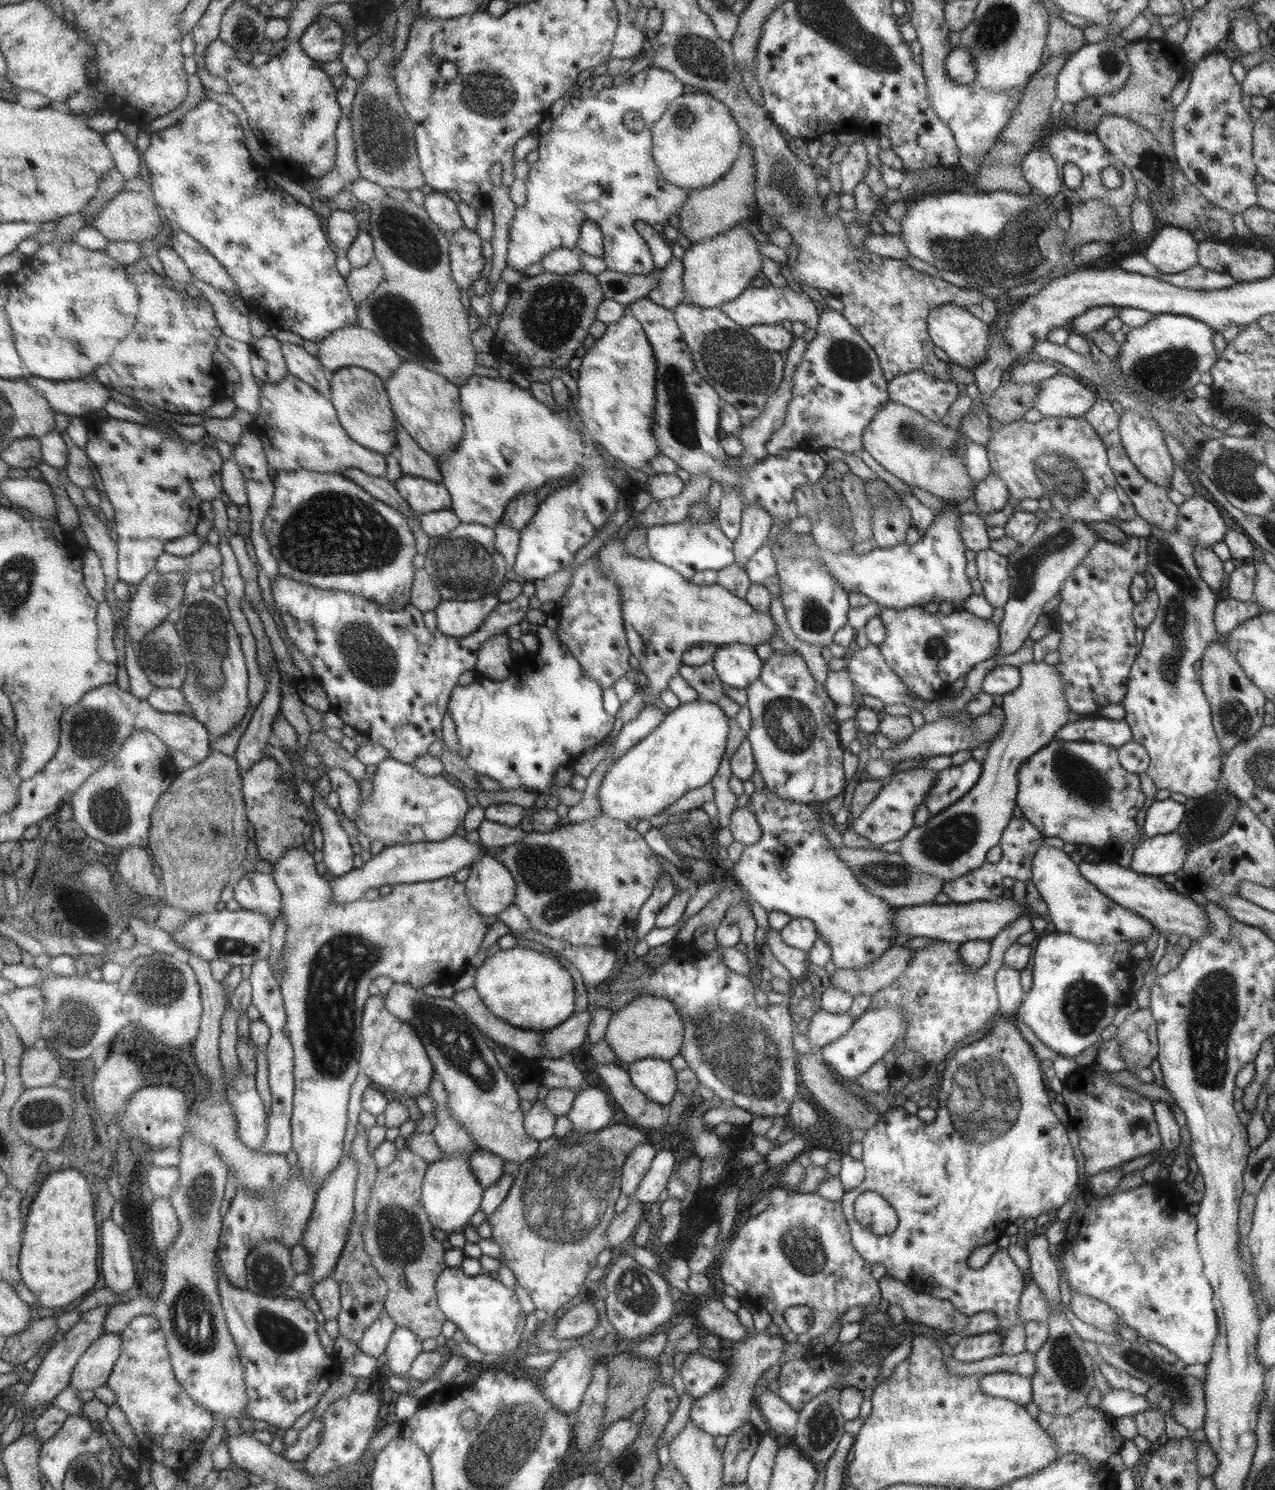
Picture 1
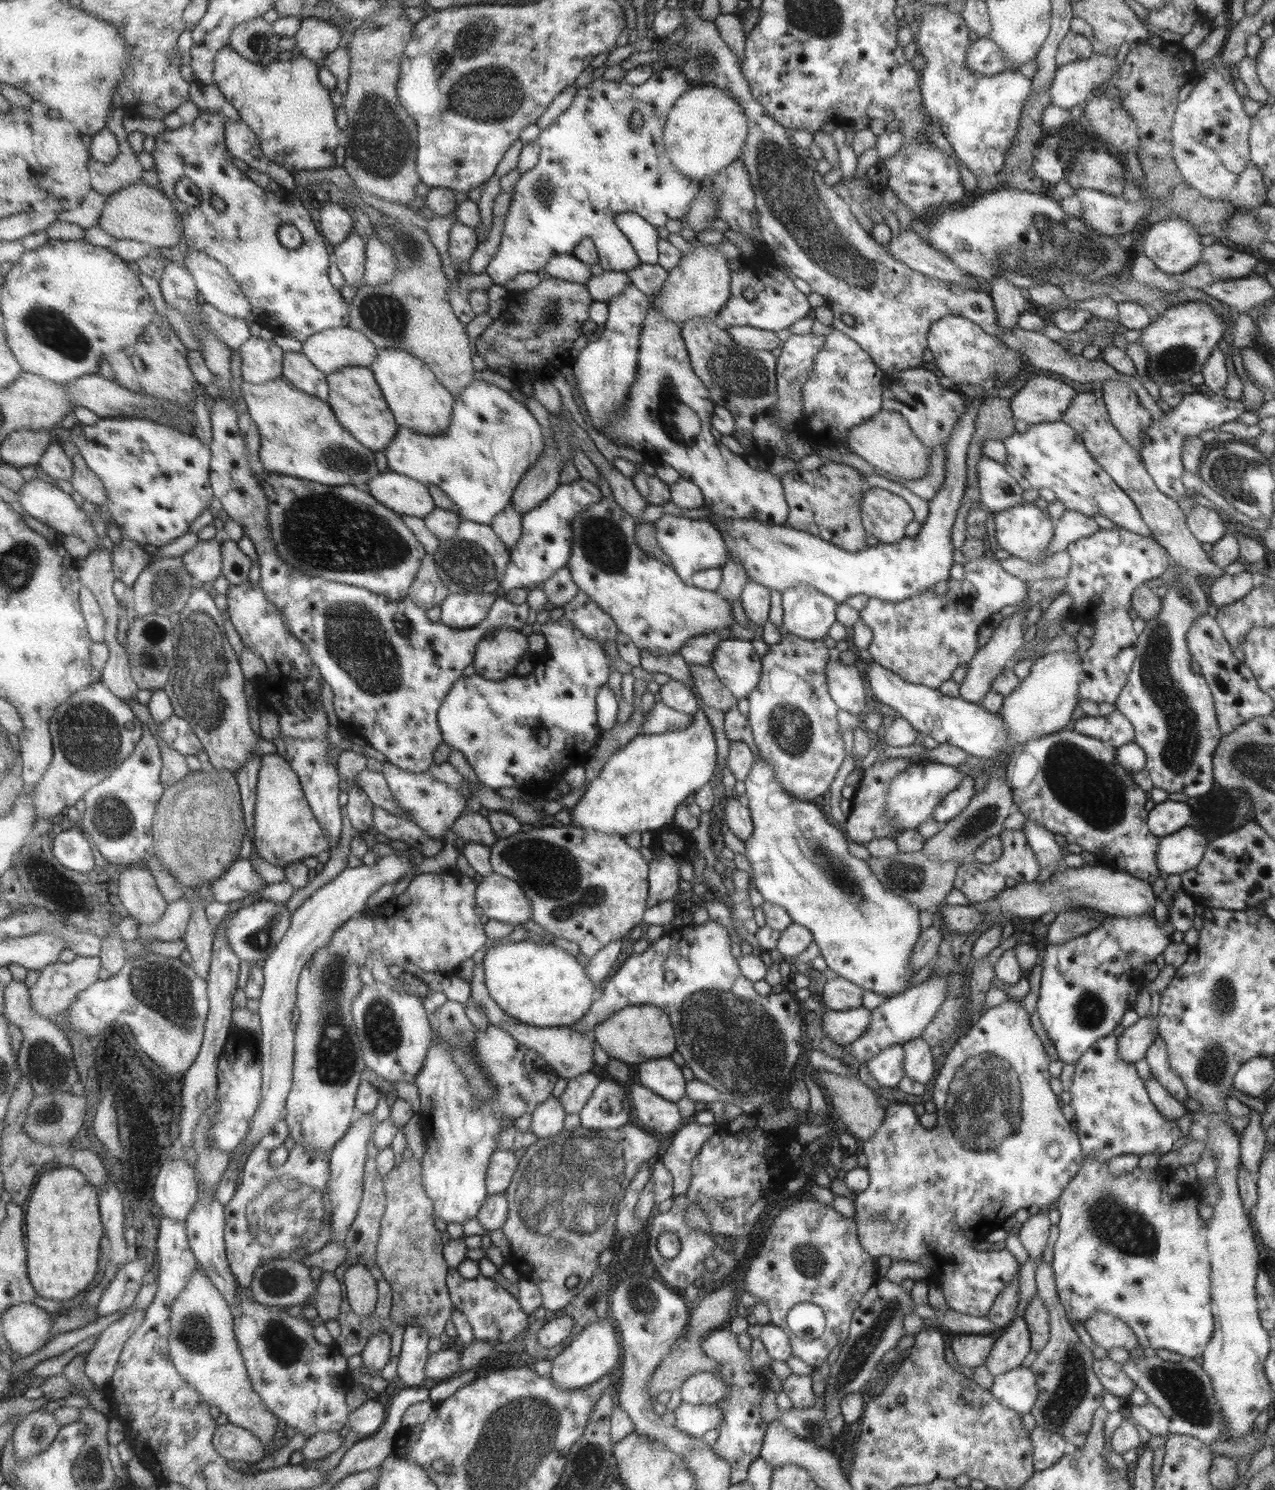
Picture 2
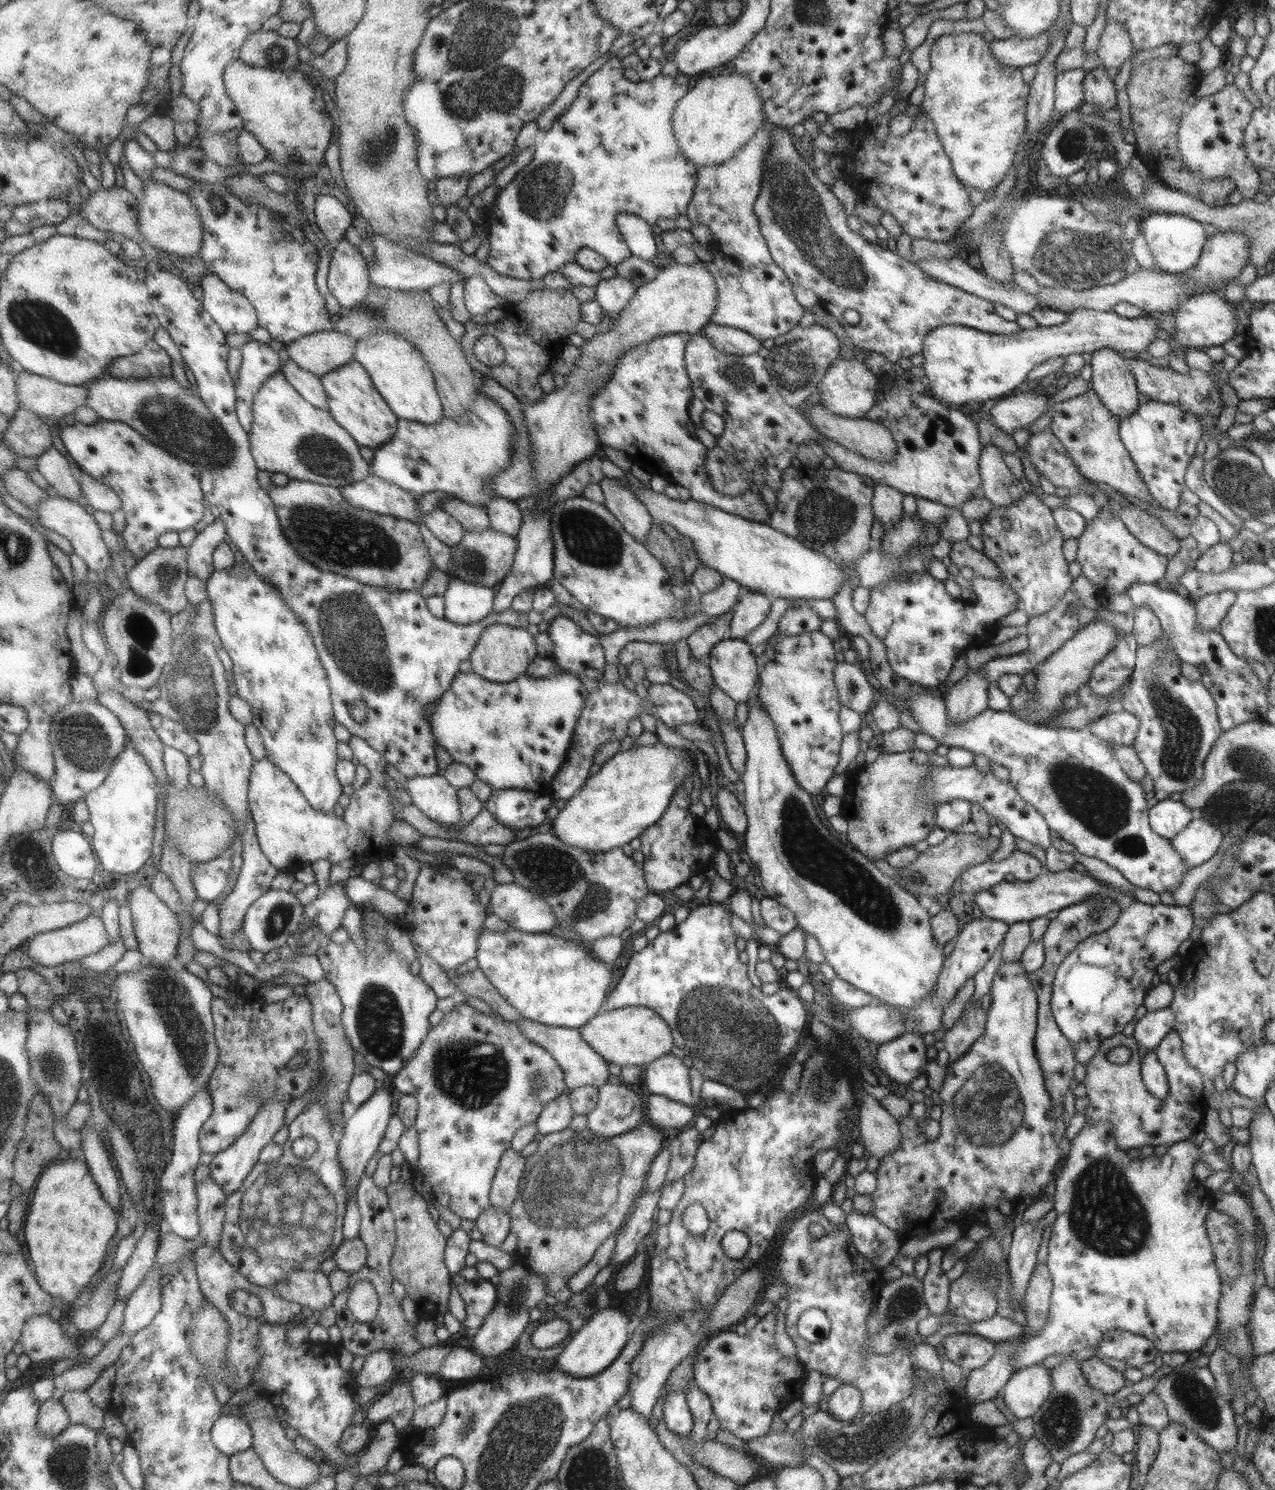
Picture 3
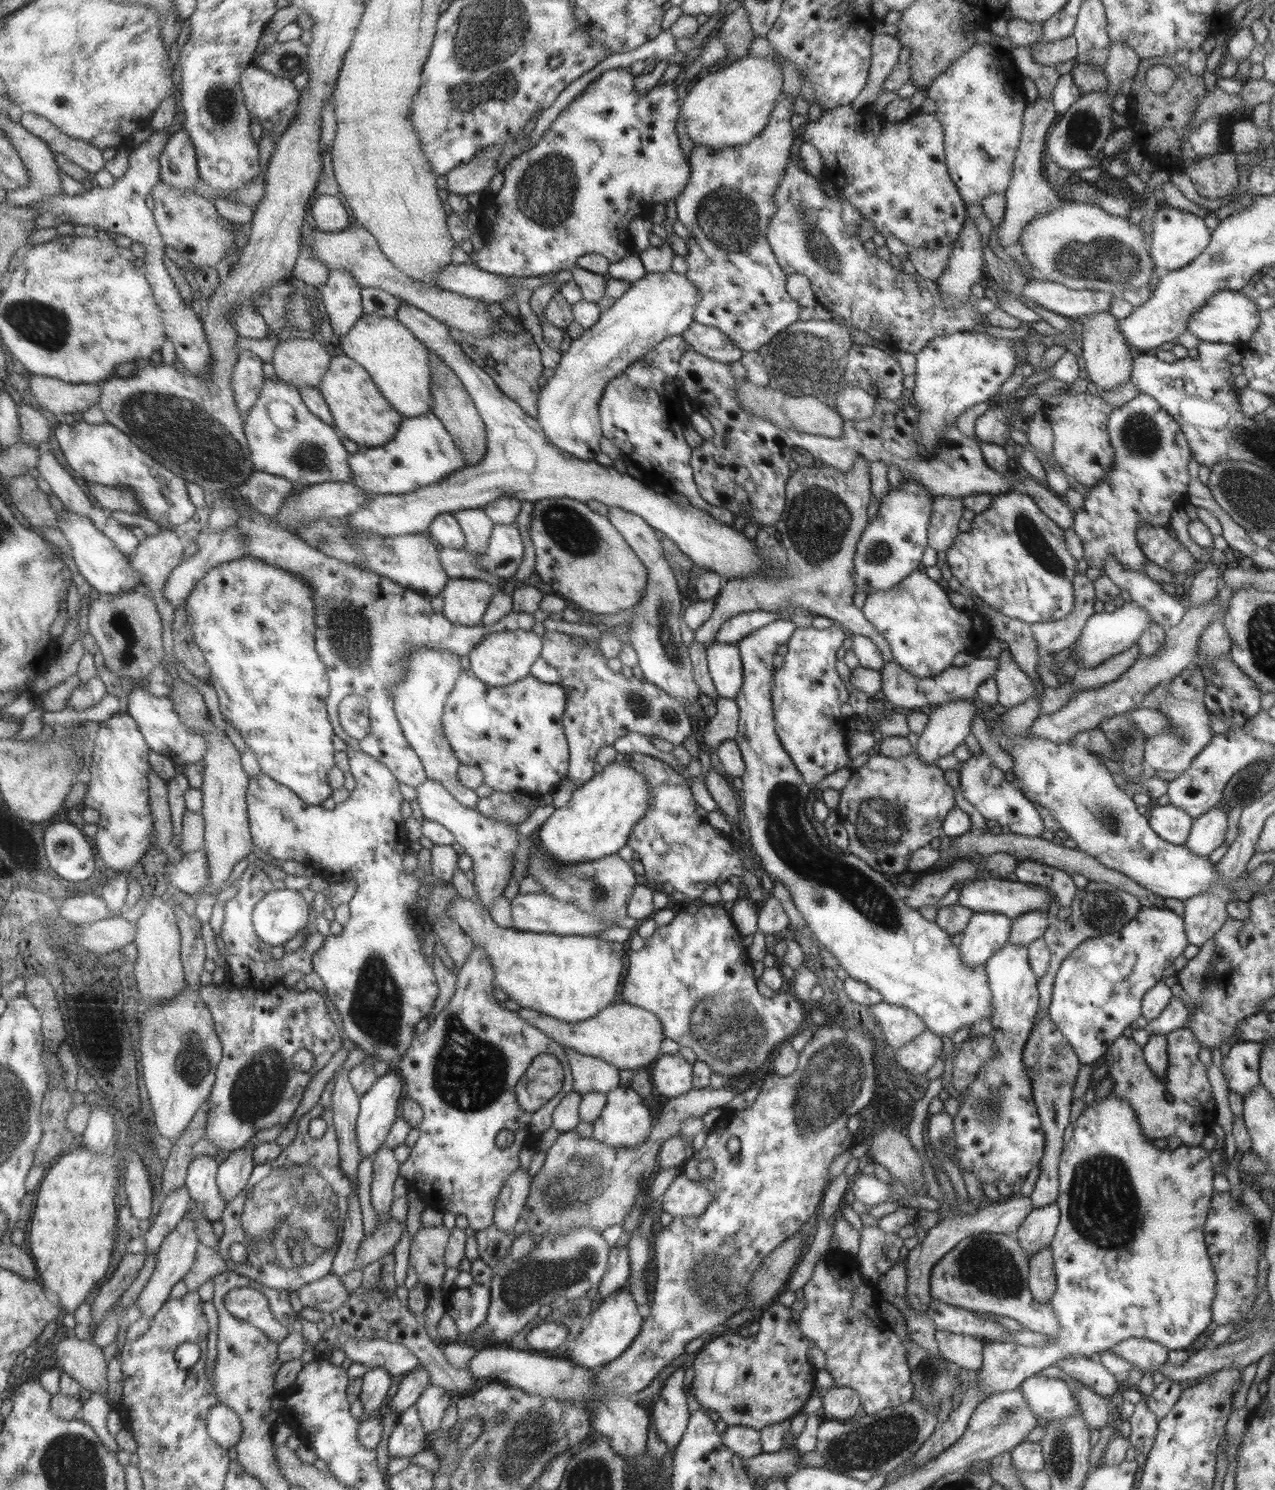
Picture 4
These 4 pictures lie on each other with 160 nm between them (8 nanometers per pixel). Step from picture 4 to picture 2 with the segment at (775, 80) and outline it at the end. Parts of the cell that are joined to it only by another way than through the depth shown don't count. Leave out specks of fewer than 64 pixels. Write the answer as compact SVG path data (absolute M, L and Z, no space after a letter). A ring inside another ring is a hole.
M690 85L669 109L663 129L664 149L675 170L699 181L717 174L739 158L747 129L742 106L727 89L715 85Z

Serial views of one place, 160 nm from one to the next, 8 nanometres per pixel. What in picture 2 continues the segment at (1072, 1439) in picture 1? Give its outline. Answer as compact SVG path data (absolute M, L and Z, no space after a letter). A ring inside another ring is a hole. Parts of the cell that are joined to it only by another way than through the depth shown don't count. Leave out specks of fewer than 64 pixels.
M1035 1426L1030 1431L1029 1438L1035 1471L1042 1471L1053 1466L1069 1450L1062 1436L1047 1432L1042 1429L1042 1426Z

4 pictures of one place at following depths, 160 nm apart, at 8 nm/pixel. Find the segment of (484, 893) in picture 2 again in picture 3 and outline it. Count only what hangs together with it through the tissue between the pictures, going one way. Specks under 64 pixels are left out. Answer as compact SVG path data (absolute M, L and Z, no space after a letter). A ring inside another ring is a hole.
M515 882L496 883L488 907L488 911L507 922L510 929L523 933L549 933L549 929L557 927L552 908Z

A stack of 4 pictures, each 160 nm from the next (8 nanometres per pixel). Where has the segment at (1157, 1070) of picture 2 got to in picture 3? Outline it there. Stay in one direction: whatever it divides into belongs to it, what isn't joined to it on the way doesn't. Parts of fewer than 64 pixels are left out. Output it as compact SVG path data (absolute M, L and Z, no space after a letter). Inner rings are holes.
M1171 1029L1153 1050L1163 1066L1168 1082L1168 1093L1162 1099L1155 1098L1143 1084L1137 1048L1133 1037L1117 1033L1106 1038L1099 1045L1097 1054L1085 1064L1085 1098L1089 1101L1088 1107L1084 1110L1086 1124L1109 1122L1116 1147L1124 1151L1147 1144L1155 1147L1187 1141L1193 1132L1201 1128L1204 1112L1208 1108L1202 1093L1202 1078L1185 1060L1179 1035ZM1115 1046L1129 1048L1130 1057L1126 1063L1111 1063L1105 1057L1105 1053Z

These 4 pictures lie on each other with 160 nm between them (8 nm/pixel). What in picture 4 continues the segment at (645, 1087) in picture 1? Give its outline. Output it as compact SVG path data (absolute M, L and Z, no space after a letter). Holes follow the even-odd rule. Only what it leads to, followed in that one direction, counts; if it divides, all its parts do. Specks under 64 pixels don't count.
M679 1053L661 1055L651 1070L654 1090L666 1098L686 1093L691 1087L692 1064L686 1062Z

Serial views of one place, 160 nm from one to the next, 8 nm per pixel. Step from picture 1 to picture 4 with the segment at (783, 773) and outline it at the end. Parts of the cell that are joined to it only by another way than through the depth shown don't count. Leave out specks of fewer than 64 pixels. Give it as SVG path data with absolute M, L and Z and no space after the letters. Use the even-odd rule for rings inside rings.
M833 623L831 626L828 626L824 629L818 629L815 627L803 627L803 628L797 628L794 627L792 629L791 636L789 637L789 640L786 642L787 645L787 652L785 653L783 665L781 665L780 668L775 669L773 673L773 686L771 689L771 702L772 702L772 709L773 709L773 716L774 716L774 729L777 735L777 738L779 739L779 742L781 743L781 746L783 747L783 750L790 756L790 759L793 761L793 764L796 766L796 769L799 771L799 774L801 775L801 778L803 779L803 782L805 783L805 786L808 786L810 789L813 789L815 791L815 784L819 782L824 776L827 776L827 774L833 774L835 770L839 770L839 768L843 768L843 766L848 766L848 762L850 761L850 757L848 756L848 750L847 750L847 738L846 734L848 734L847 730L847 723L848 723L848 717L844 717L840 713L840 706L847 702L848 699L848 693L845 689L845 684L841 679L839 679L839 676L837 675L837 671L835 671L835 651L839 646L841 646L841 642L845 640L845 636L847 634L847 631L845 631L842 626L839 623Z

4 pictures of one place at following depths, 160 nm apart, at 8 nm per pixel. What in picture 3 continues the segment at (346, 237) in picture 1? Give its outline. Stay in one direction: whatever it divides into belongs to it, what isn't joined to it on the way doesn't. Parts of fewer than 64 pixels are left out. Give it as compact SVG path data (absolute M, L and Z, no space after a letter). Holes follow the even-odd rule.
M319 194L314 200L315 224L330 242L343 238L345 230L351 225L351 215L337 198Z

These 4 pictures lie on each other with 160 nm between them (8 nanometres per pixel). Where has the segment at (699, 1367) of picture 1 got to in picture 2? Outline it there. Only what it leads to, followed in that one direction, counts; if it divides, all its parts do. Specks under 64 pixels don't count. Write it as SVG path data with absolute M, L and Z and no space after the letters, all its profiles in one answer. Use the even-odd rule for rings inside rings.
M694 1372L682 1382L679 1388L681 1400L689 1405L703 1405L705 1407L716 1404L730 1391L718 1374L711 1372Z

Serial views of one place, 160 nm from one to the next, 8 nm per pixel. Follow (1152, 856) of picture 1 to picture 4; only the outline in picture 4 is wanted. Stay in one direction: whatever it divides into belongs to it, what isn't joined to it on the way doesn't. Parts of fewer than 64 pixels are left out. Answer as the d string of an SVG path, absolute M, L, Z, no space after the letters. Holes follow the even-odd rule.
M1213 807L1193 820L1185 848L1197 856L1209 854L1223 844L1227 832L1227 814L1221 807Z

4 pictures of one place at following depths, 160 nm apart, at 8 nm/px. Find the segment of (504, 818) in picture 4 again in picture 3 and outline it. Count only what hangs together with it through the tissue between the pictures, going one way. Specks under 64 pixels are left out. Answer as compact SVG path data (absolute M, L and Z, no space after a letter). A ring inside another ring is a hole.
M492 790L483 804L497 823L518 831L525 827L536 827L545 820L546 810L557 804L551 796L535 795L527 790Z

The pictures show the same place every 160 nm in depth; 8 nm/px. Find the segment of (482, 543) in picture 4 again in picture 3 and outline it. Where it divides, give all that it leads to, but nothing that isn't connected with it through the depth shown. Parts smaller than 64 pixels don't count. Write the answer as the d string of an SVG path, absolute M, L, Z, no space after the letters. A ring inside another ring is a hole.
M452 497L446 498L439 508L459 522L464 531L485 530L490 527L485 507L473 506Z

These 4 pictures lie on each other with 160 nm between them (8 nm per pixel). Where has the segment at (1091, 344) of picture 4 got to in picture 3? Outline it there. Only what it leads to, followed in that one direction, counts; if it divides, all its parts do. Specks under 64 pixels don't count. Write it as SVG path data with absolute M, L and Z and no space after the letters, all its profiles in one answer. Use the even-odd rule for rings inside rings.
M1103 348L1091 353L1091 382L1089 387L1105 405L1105 408L1118 419L1133 413L1137 400L1135 380L1127 360L1119 351Z

